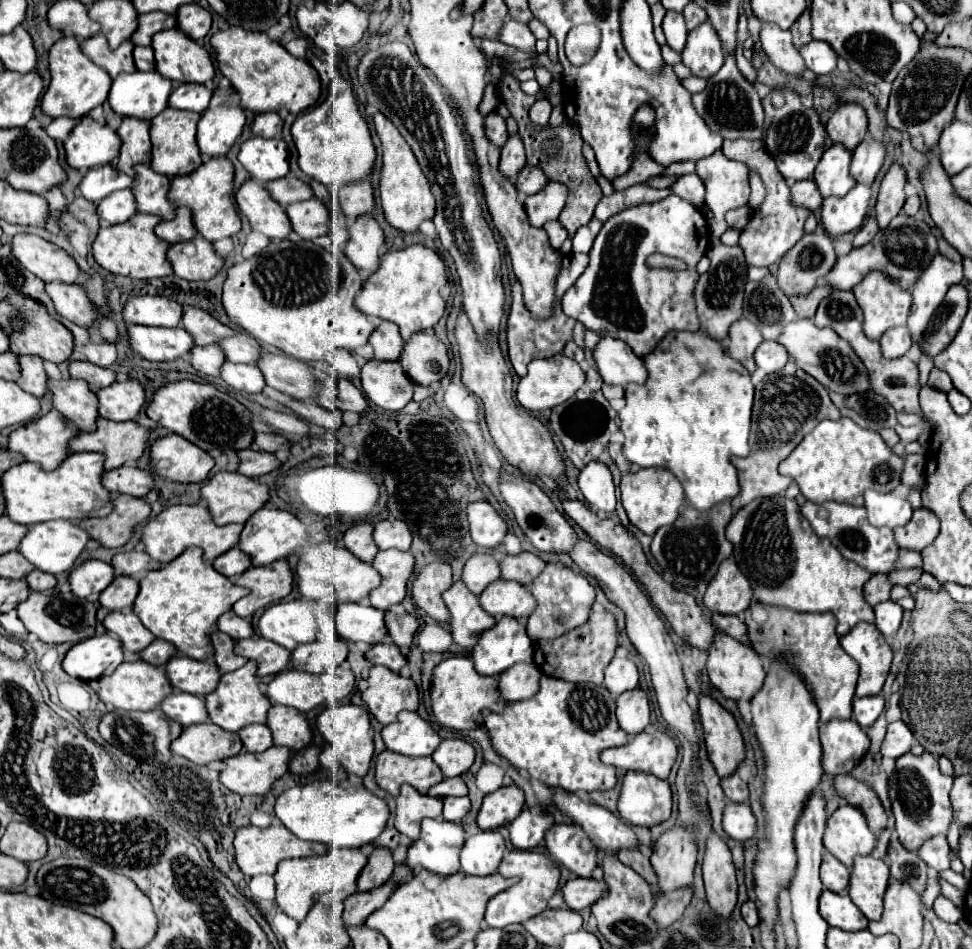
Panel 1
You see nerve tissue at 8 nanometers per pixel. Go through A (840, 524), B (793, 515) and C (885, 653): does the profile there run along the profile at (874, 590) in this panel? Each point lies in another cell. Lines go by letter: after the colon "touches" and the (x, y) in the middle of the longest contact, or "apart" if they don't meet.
A: touches (879, 574)
B: touches (863, 595)
C: apart

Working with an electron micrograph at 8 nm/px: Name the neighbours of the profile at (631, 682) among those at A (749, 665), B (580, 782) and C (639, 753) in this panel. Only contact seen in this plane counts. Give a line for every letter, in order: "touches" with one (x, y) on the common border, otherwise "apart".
A: apart
B: touches (608, 691)
C: apart

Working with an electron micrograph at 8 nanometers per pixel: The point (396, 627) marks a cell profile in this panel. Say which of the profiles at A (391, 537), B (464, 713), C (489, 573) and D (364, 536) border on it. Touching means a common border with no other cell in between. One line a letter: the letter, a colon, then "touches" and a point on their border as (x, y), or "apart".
A: apart
B: apart
C: apart
D: apart

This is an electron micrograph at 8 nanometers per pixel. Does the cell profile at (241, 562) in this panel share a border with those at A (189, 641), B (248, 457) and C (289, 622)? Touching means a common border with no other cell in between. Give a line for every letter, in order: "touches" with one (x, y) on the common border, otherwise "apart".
A: touches (220, 572)
B: apart
C: apart

